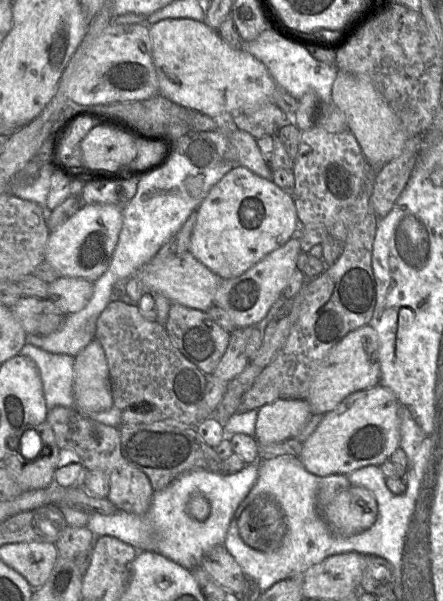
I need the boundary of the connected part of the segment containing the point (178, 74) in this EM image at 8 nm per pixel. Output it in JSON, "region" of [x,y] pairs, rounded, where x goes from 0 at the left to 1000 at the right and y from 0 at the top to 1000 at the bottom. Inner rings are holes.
{"region":[[[370,32],[336,43],[336,58],[357,131],[357,155],[395,173],[474,195],[519,191],[540,180],[594,170],[616,170],[659,195],[673,181],[673,166],[621,138],[591,103],[549,82],[521,80],[460,35]]]}

